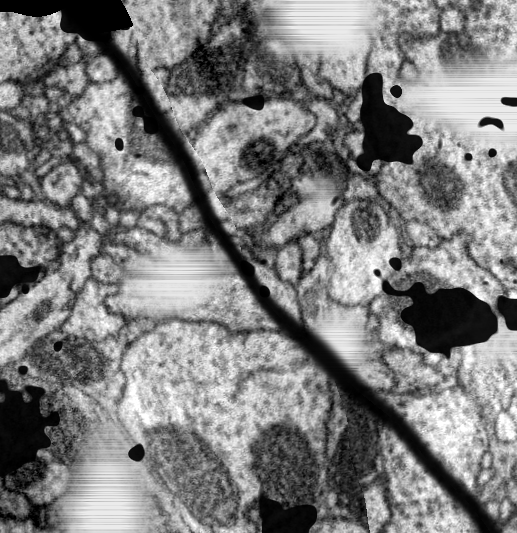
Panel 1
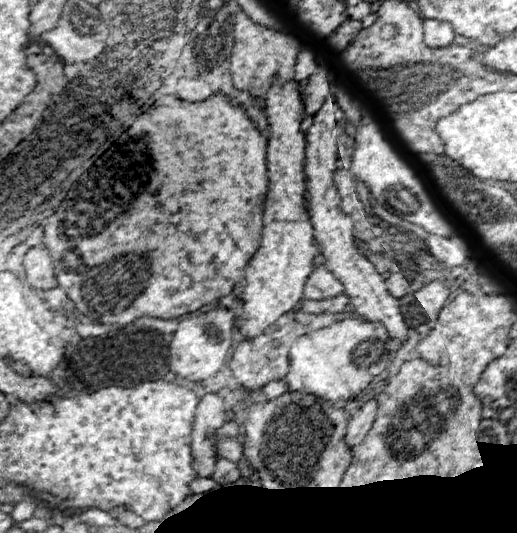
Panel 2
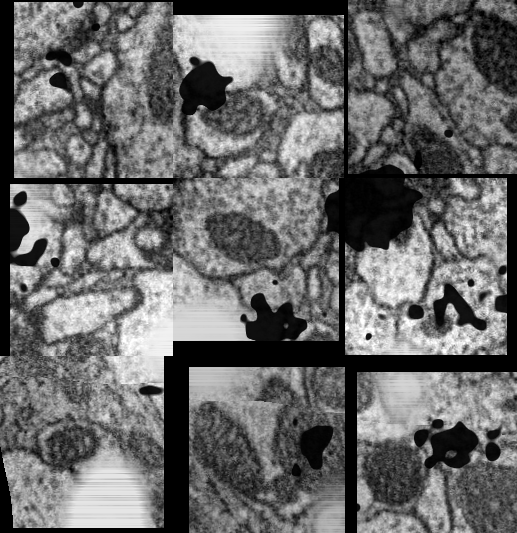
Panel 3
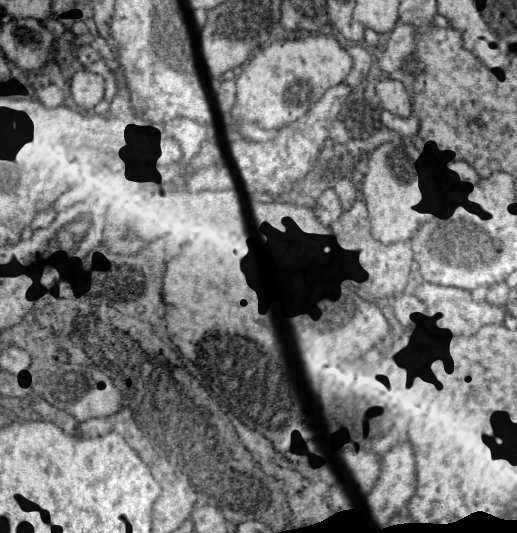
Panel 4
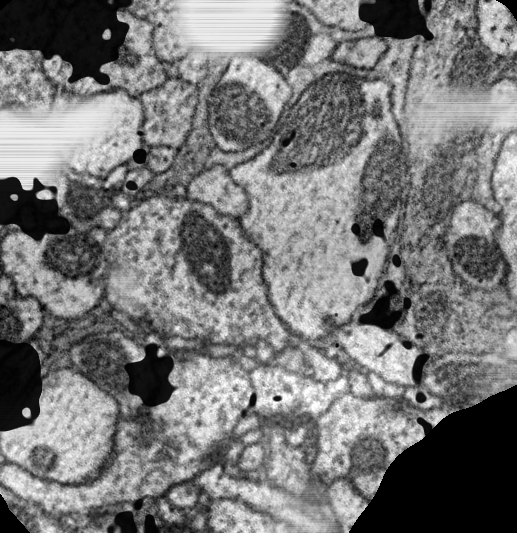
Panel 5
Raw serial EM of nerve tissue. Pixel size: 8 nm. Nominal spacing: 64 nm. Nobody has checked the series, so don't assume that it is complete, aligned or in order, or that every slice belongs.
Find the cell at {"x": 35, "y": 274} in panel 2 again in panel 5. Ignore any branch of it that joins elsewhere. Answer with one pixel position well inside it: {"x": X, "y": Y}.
{"x": 364, "y": 52}

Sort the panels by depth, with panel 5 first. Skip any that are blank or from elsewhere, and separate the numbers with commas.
5, 3, 4, 1, 2

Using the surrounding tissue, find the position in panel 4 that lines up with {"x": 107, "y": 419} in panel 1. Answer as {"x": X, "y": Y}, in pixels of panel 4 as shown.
{"x": 152, "y": 336}

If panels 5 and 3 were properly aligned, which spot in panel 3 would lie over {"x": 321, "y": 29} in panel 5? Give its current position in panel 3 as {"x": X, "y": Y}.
{"x": 374, "y": 505}

